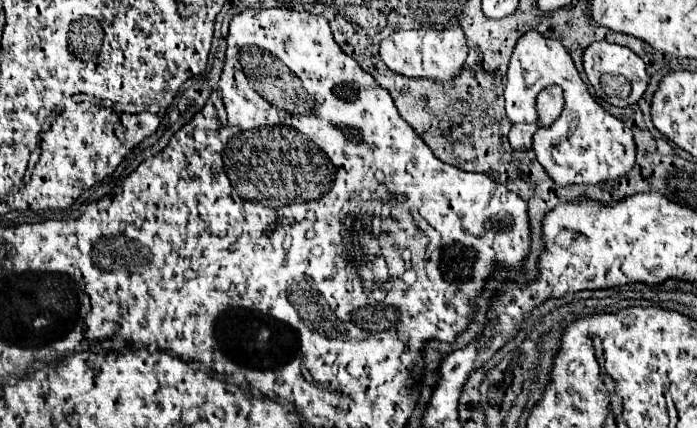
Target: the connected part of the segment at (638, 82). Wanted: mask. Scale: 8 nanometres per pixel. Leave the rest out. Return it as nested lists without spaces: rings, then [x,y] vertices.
[[[608,43],[602,45],[598,49],[598,59],[594,59],[594,49],[588,47],[584,51],[584,71],[588,75],[588,81],[596,89],[596,95],[614,107],[634,105],[648,87],[648,75],[646,75],[644,61],[634,51],[622,45],[608,45]]]

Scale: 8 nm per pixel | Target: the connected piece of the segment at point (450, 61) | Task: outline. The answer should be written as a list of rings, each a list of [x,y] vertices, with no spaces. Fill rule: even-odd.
[[[460,25],[442,31],[430,31],[430,29],[394,31],[390,37],[386,37],[380,43],[380,57],[388,65],[388,69],[404,77],[432,79],[436,83],[452,81],[462,71],[466,55],[468,55],[468,43],[464,29]]]

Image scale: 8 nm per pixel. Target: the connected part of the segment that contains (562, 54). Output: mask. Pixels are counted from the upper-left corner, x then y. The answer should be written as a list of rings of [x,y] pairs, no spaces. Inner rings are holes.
[[[528,31],[520,37],[508,65],[508,83],[504,89],[508,119],[512,123],[534,123],[538,119],[534,107],[536,95],[548,85],[562,87],[566,99],[564,111],[556,123],[548,129],[538,129],[532,139],[532,149],[548,177],[560,187],[574,183],[600,185],[604,181],[616,181],[624,177],[636,161],[636,143],[630,127],[608,113],[590,95],[586,83],[574,67],[570,53],[560,41],[546,39],[536,31]]]

